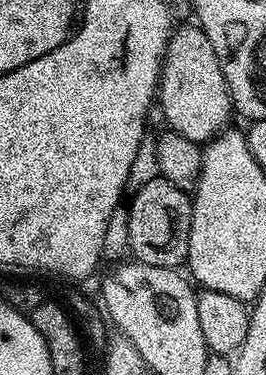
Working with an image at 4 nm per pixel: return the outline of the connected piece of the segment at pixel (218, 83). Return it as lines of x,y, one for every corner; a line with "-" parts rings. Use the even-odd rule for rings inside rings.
197,24
179,25
170,36
166,56
162,60
162,76
158,83
157,105
162,105
166,126
188,140
205,144
231,125
230,89
224,80
216,48

